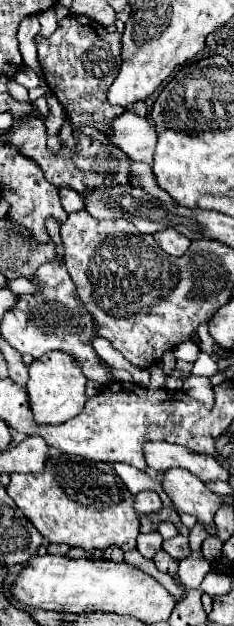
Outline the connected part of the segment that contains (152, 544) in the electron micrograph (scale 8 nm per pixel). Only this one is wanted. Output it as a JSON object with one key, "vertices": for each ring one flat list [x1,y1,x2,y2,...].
{"vertices":[[147,533,147,535,139,535,137,537,137,551,147,557,147,559,153,559,153,555,161,549,161,535,159,533]]}

